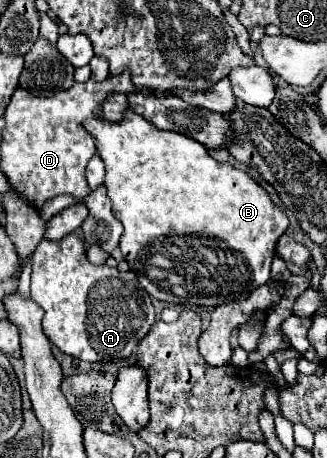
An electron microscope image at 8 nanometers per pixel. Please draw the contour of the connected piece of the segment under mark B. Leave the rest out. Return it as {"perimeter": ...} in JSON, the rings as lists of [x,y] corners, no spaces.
{"perimeter":[[[125,111],[119,123],[87,119],[85,129],[93,135],[97,155],[105,163],[107,197],[113,203],[113,215],[123,225],[123,259],[153,299],[215,307],[227,301],[241,301],[271,279],[275,245],[287,231],[289,219],[245,171],[229,163],[217,163],[201,143],[185,139],[185,135],[173,135],[173,131],[161,131],[131,111]]]}

